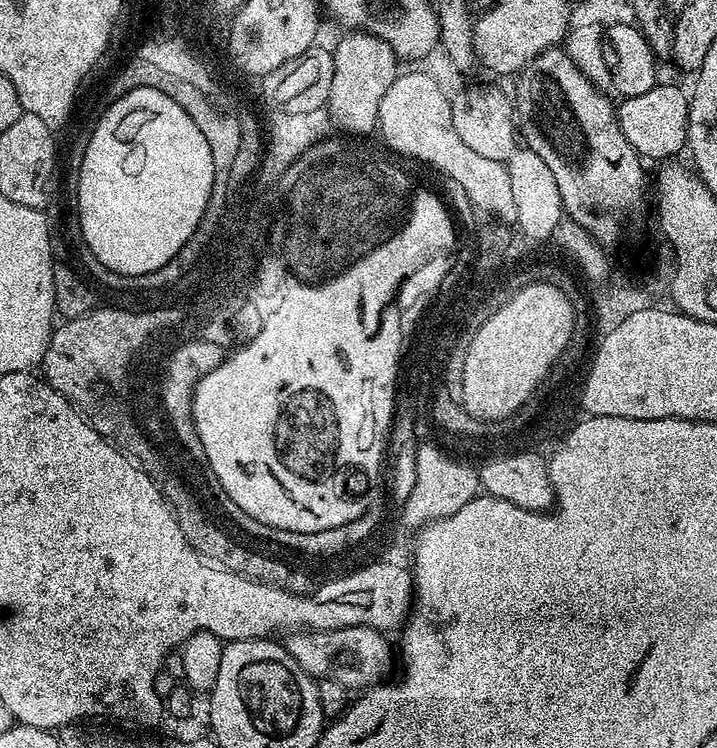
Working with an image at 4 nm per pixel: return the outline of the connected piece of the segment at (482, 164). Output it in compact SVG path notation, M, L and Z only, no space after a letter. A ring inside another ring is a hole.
M408 72L397 75L395 82L382 94L380 103L380 119L378 121L379 135L384 135L384 140L396 152L401 152L404 156L413 156L416 160L421 160L424 164L429 164L432 168L437 168L441 172L441 177L458 182L462 190L470 198L473 209L489 212L492 218L500 222L515 221L516 214L513 201L513 188L510 187L510 176L503 165L498 162L488 161L470 150L469 146L463 144L458 138L458 133L454 130L451 122L451 102L449 93L444 93L436 85L436 80L432 76L427 76L424 72Z

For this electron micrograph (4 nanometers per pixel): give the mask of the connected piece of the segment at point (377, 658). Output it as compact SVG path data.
M346 626L321 632L296 630L287 637L286 647L300 671L321 681L333 680L344 688L363 690L381 683L392 668L392 660L394 664L393 645L391 648L384 636L387 635L381 629L366 626Z

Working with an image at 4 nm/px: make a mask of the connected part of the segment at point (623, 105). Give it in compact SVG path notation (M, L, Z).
M658 82L646 94L626 96L619 101L618 115L620 129L626 134L626 142L645 161L667 161L676 158L681 151L685 151L688 142L688 101L689 93L684 92L676 84L664 84Z

